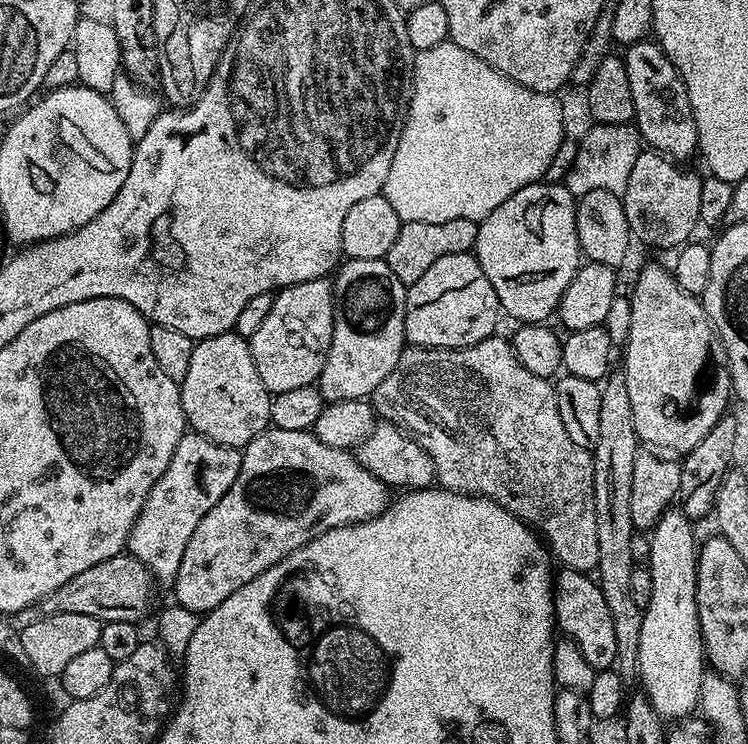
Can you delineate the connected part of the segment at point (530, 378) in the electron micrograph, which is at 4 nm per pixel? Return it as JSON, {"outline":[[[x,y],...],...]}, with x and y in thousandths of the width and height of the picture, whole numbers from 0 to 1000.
{"outline":[[[659,449],[644,460],[639,460],[627,468],[557,468],[555,465],[541,466],[540,474],[532,481],[532,492],[521,497],[516,508],[504,519],[503,526],[495,534],[495,542],[503,550],[504,560],[520,570],[529,570],[540,577],[552,591],[580,616],[583,628],[583,644],[587,655],[598,656],[600,661],[622,661],[626,667],[646,667],[650,672],[658,672],[666,680],[671,680],[682,691],[687,691],[710,707],[725,722],[734,743],[753,762],[766,763],[769,769],[782,772],[790,770],[799,755],[799,719],[798,698],[795,691],[794,667],[794,626],[791,625],[793,609],[785,602],[773,599],[757,583],[757,573],[751,573],[751,562],[746,556],[746,535],[737,509],[709,503],[698,487],[687,476],[683,461],[674,457],[668,449]]]}

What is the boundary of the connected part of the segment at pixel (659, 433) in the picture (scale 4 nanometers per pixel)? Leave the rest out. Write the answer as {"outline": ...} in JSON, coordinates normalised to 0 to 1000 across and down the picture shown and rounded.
{"outline":[[[866,355],[856,366],[850,383],[842,388],[845,415],[838,461],[832,468],[837,530],[842,530],[844,555],[852,589],[877,605],[894,602],[913,610],[928,605],[949,578],[975,552],[979,511],[973,505],[973,487],[952,431],[941,421],[940,407],[906,384],[902,371],[892,359]]]}

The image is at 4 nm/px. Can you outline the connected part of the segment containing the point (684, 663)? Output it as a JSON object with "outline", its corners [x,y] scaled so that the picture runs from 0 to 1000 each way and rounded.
{"outline":[[[908,685],[888,690],[877,708],[869,715],[869,747],[864,757],[869,777],[874,782],[874,798],[860,817],[858,847],[854,859],[852,895],[854,923],[866,934],[874,954],[889,969],[904,970],[920,965],[932,956],[936,944],[936,923],[944,902],[941,860],[936,855],[936,832],[930,813],[930,749],[933,724],[925,716],[926,700]]]}

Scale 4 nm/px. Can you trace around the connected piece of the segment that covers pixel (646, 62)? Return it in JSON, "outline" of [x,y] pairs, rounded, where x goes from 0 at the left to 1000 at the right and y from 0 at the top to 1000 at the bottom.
{"outline":[[[870,52],[854,54],[833,66],[837,105],[842,105],[842,126],[848,126],[848,171],[868,200],[885,204],[905,218],[920,218],[932,208],[930,171],[922,132],[906,94],[890,78],[882,60]]]}

